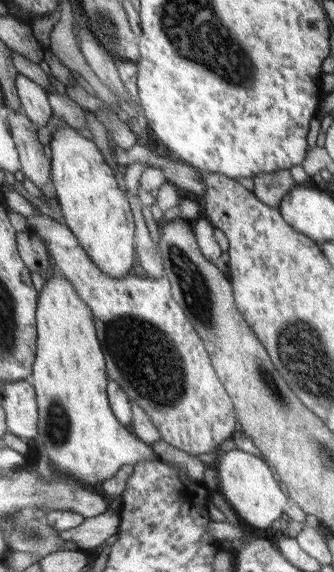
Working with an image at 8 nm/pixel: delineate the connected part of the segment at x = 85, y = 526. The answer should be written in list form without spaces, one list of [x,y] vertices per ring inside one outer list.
[[[108,510],[102,515],[84,519],[76,528],[57,531],[57,537],[62,541],[74,542],[84,552],[89,548],[96,548],[106,538],[110,538],[117,531],[118,523],[119,514]]]

